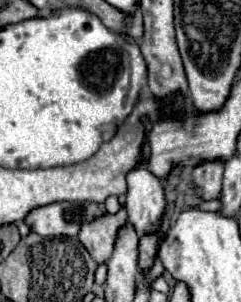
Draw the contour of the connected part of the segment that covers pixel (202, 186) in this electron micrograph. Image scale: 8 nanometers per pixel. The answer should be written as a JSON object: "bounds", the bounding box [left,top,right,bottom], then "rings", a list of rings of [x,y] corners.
{"bounds":[191,160,223,200],"rings":[[[207,160],[197,166],[193,166],[191,176],[193,184],[203,200],[217,198],[221,192],[221,180],[223,180],[223,160]]]}

